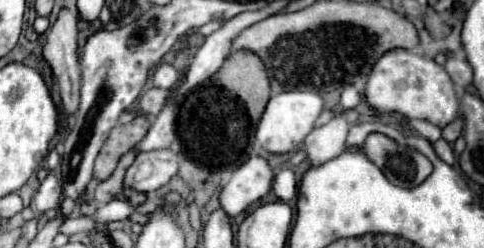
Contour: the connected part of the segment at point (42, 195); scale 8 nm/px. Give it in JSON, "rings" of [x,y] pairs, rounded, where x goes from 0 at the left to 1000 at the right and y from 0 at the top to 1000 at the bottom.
{"rings":[[[110,694],[97,702],[97,718],[81,742],[81,766],[72,782],[72,839],[81,855],[97,855],[118,839],[126,806],[126,734],[114,718]]]}

